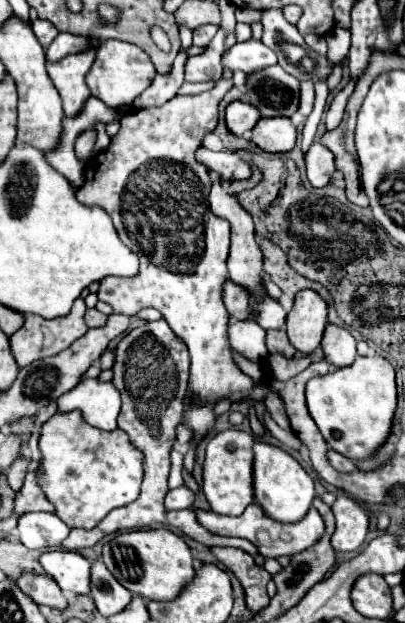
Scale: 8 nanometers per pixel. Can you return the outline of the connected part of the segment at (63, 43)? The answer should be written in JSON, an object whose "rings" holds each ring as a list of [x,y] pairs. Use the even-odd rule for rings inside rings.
{"rings":[[[59,32],[59,36],[53,40],[53,44],[45,50],[49,62],[57,62],[63,56],[85,52],[91,46],[99,46],[99,38],[71,34],[71,32]]]}

